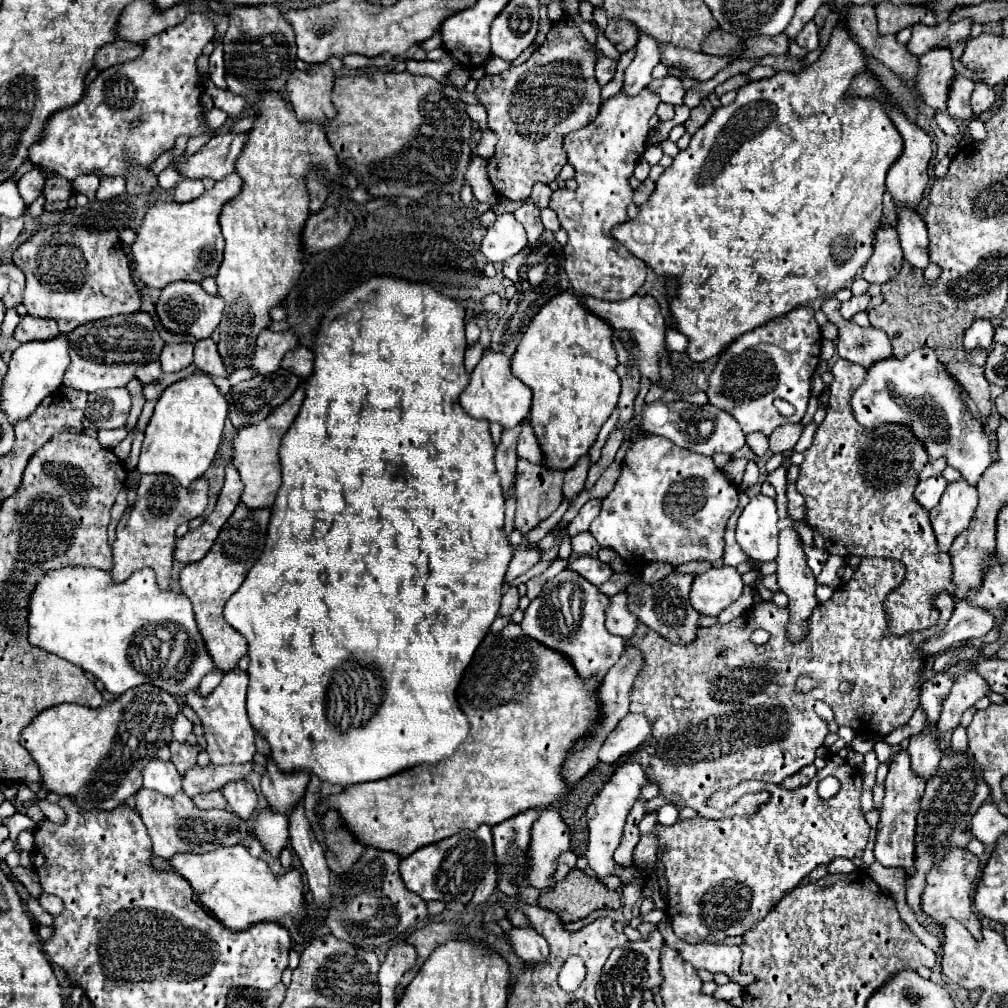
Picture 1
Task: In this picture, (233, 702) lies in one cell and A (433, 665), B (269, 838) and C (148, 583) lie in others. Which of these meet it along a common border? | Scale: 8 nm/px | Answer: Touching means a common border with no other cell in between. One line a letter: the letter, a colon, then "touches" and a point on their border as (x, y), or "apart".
A: touches (246, 701)
B: apart
C: touches (191, 691)

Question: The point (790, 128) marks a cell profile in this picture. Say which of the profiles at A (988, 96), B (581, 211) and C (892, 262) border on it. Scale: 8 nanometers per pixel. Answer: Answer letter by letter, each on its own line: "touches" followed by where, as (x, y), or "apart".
A: apart
B: touches (625, 246)
C: touches (872, 245)

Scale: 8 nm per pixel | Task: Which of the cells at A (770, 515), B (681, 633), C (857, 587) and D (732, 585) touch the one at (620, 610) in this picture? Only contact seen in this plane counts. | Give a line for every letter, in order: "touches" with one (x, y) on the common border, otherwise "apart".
A: apart
B: touches (628, 608)
C: touches (633, 632)
D: apart

